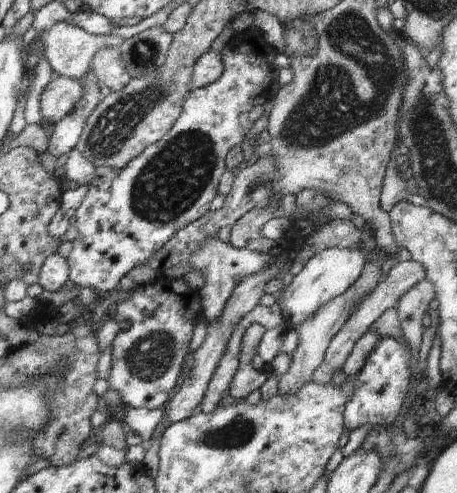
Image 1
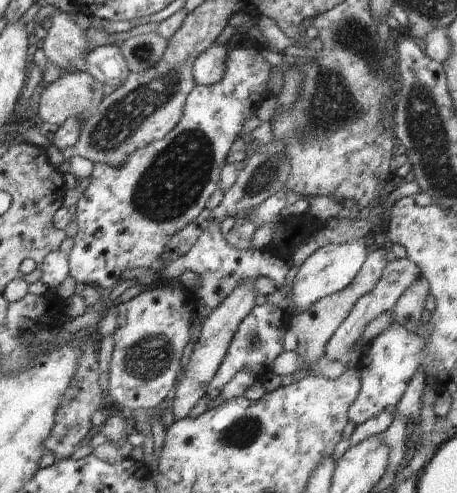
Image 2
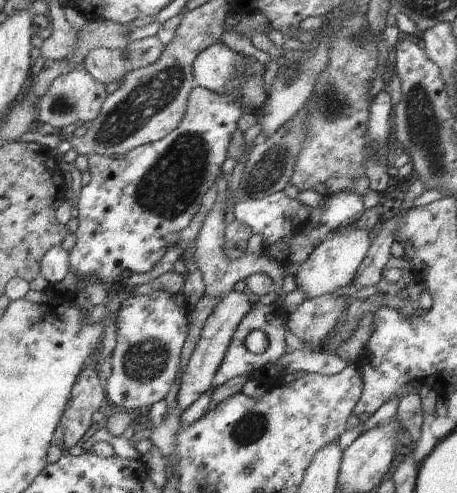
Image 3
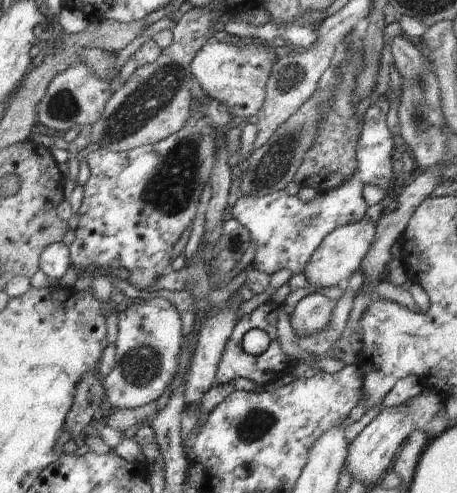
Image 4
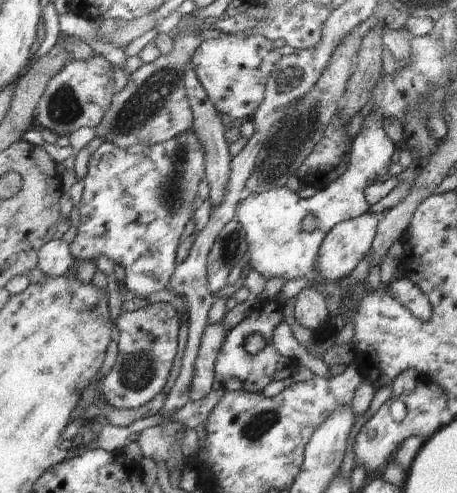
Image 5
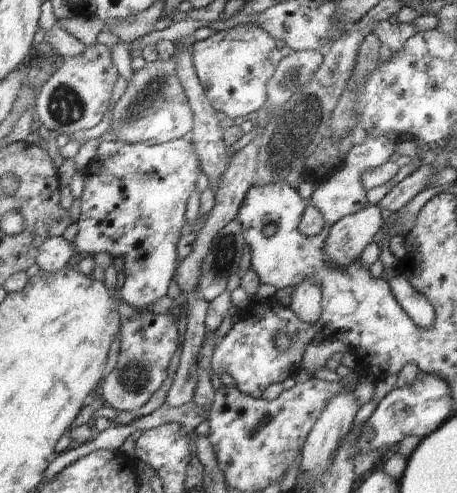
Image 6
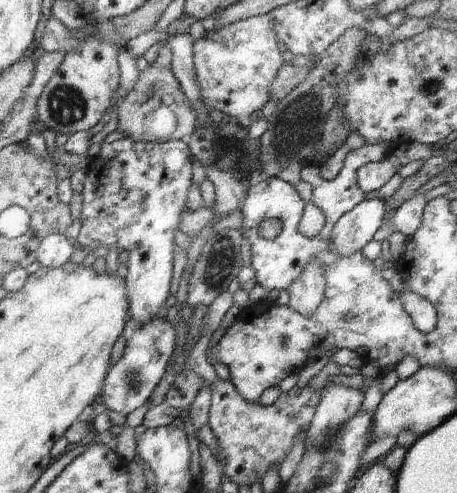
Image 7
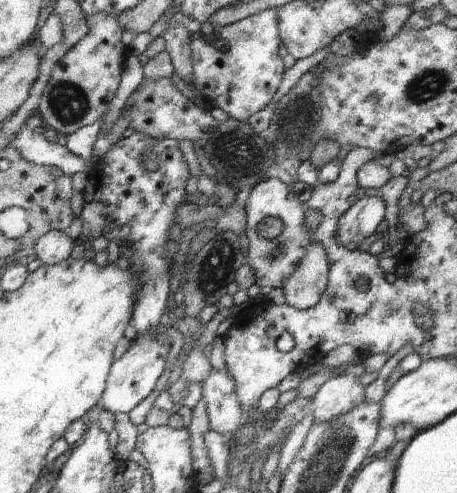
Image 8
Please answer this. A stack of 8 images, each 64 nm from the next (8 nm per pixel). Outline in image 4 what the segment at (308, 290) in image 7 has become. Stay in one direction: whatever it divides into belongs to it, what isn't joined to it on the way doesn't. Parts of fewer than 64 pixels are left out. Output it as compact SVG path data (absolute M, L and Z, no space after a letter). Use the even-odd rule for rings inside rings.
M318 292L302 298L290 316L290 324L296 336L297 334L314 335L315 333L324 335L328 322L335 314L334 306L336 306L336 301Z

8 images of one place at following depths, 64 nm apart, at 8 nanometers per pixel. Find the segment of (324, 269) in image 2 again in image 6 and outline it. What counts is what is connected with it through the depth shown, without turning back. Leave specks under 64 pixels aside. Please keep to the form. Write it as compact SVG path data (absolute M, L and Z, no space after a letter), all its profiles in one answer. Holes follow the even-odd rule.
M367 203L362 210L354 212L345 218L340 218L331 228L328 239L324 242L324 258L326 264L332 266L348 266L354 260L359 260L362 251L373 242L376 232L383 226L385 214L380 211L378 204Z

